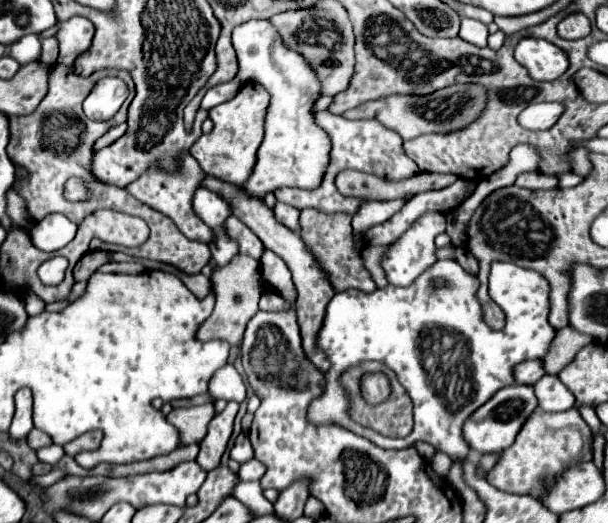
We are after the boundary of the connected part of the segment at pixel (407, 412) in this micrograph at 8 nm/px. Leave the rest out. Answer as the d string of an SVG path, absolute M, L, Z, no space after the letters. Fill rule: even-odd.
M359 363L355 367L349 367L347 371L343 371L341 375L341 385L345 387L347 395L349 395L349 417L355 421L355 423L361 423L385 437L405 437L411 429L413 429L413 403L411 403L411 397L405 393L405 389L401 387L401 383L397 381L397 375L387 367L385 373L389 373L389 379L391 379L391 385L393 385L393 393L389 395L389 401L381 403L379 409L373 409L373 413L365 413L365 401L361 399L361 393L359 393L359 377L367 371L365 363Z

